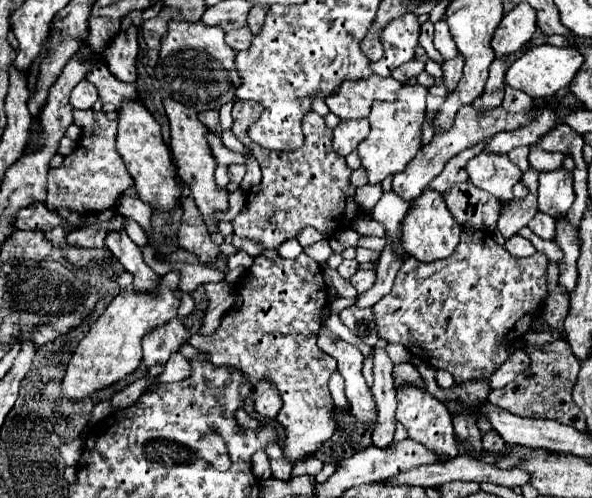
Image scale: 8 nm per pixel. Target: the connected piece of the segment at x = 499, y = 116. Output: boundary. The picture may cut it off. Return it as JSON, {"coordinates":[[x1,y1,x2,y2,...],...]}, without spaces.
{"coordinates":[[470,105,466,107,460,107,458,113,456,113,456,121,454,125,448,129,448,131,440,131,434,135,432,143,422,147,418,151,418,157,414,157,406,169,400,173,400,175,394,175,392,177,392,191,398,193,404,201,412,201,416,197,420,197,424,193,424,189,428,187,428,183,438,177,444,169,444,165,448,163,448,159,452,159,454,155,458,155,462,149,466,147,472,147,474,143,482,141,484,137,492,137,494,133,500,133,500,131,510,131,510,129,516,129,518,125,526,125,530,121,530,113,534,111,536,107,528,109,528,111,522,111,522,113,516,113,516,115,508,115,502,107,494,107,494,109,486,109,486,111,480,111,480,113,474,113]]}

